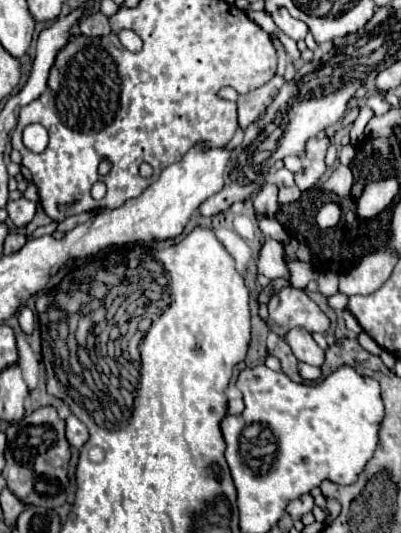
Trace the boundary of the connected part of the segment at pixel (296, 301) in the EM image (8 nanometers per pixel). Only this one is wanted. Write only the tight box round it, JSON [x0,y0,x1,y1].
[269,286,329,336]

